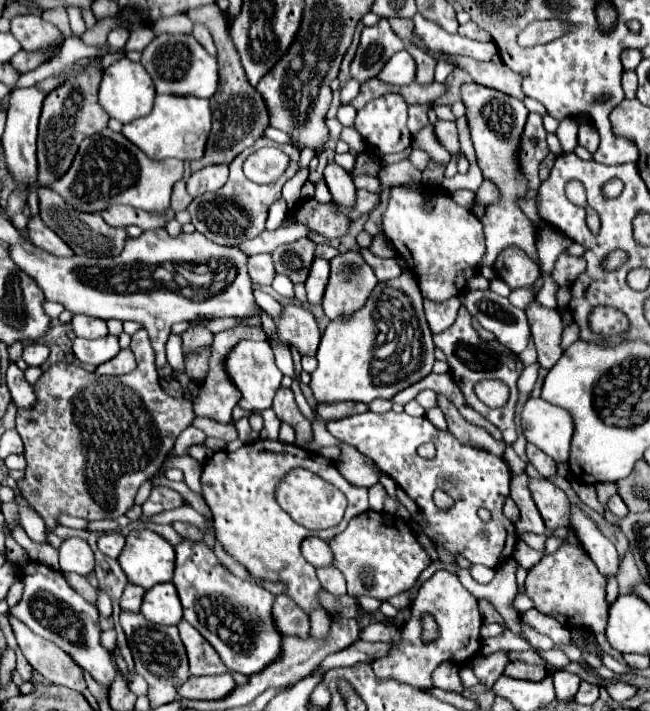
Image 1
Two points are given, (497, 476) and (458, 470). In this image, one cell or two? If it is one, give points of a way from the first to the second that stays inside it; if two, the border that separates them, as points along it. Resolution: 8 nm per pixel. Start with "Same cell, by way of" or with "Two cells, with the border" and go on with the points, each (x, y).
Same cell, by way of (483, 485)

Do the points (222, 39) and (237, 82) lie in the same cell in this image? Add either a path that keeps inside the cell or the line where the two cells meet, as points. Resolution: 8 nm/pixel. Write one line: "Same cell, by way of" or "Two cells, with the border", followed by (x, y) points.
Same cell, by way of (236, 83)

